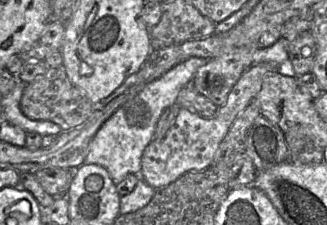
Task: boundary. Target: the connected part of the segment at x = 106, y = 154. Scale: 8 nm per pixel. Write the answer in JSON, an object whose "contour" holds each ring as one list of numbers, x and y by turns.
{"contour":[[191,57,178,63,158,79,146,84,132,99,120,106,93,136,84,163,97,164,110,174,115,185,128,174,139,175,142,154,154,139,156,124,164,110,175,104,180,90,189,85,197,70,209,59]]}

